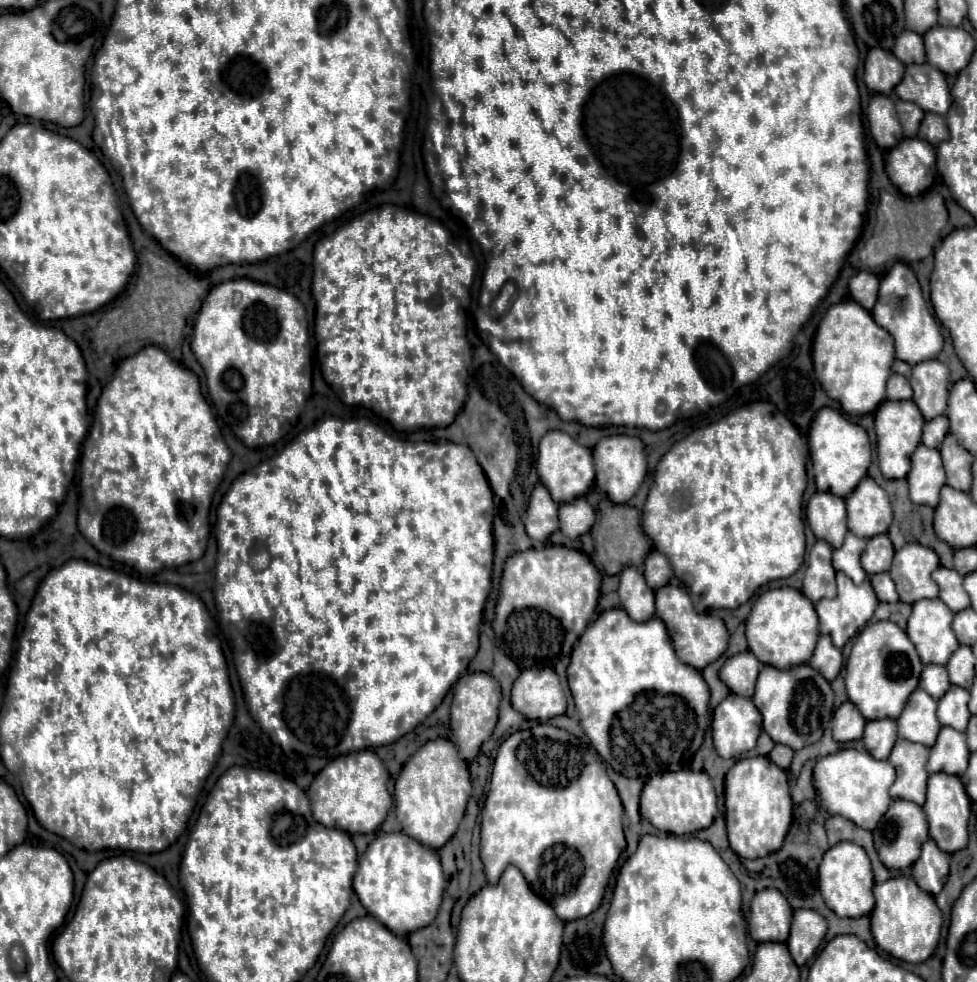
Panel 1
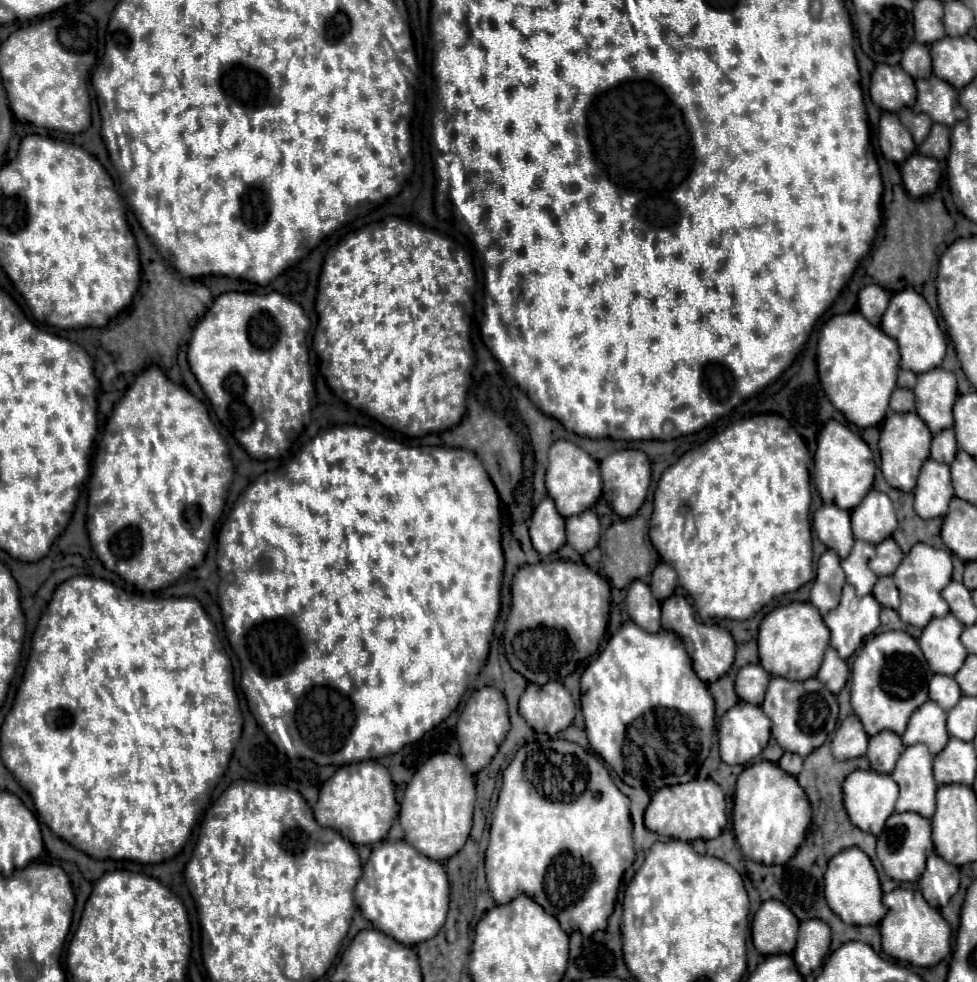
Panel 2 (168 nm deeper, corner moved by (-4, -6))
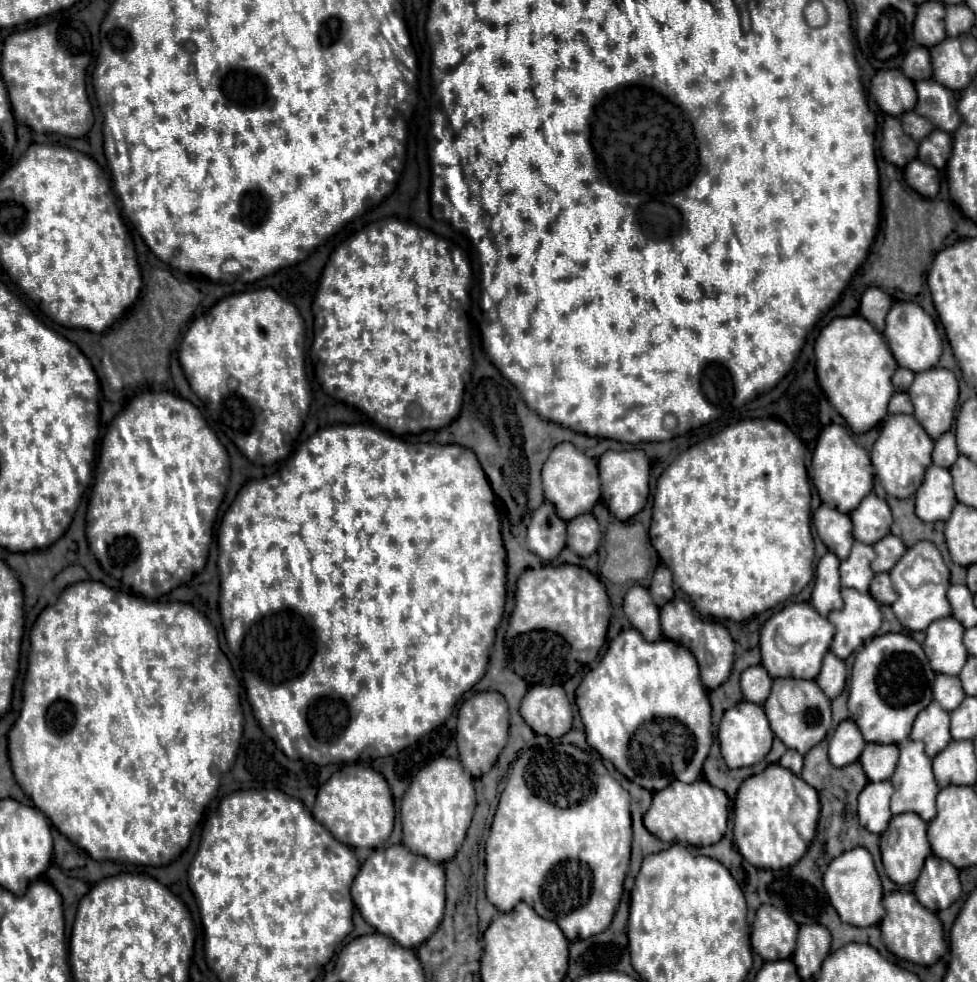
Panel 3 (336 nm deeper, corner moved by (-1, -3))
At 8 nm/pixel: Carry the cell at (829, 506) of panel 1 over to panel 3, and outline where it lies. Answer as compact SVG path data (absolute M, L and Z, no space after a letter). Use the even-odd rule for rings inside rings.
M821 505L813 513L813 525L817 529L819 539L827 545L827 549L833 551L843 561L849 555L853 545L849 515L837 513L837 509Z

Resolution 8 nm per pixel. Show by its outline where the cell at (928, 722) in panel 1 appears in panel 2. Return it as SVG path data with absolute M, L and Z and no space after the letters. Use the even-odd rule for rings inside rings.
M928 700L924 702L908 722L908 728L902 736L906 746L912 744L926 744L932 756L936 756L940 750L944 750L948 742L948 732L946 732L946 712L934 702Z

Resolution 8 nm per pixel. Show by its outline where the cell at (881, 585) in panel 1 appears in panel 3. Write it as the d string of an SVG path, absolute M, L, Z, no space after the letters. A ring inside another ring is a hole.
M877 573L871 581L871 595L877 603L881 605L891 605L895 599L897 599L897 593L893 589L893 583L891 583L891 577L889 573Z

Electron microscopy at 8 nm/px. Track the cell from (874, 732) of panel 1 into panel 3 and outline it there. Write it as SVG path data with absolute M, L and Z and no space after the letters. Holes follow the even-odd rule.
M867 743L859 761L869 777L869 781L885 781L893 775L893 769L897 765L897 745L877 745Z

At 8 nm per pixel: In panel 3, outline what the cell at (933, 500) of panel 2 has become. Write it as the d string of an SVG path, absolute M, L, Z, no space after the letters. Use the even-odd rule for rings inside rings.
M929 465L925 481L915 493L915 513L921 521L947 521L955 505L953 479L949 469Z

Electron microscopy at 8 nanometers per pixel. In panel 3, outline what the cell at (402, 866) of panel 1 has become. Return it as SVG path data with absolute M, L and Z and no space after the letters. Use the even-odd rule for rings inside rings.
M401 843L375 849L351 887L353 903L361 917L379 933L393 937L399 945L409 949L419 947L431 937L443 919L445 909L445 871L421 855L413 855Z

